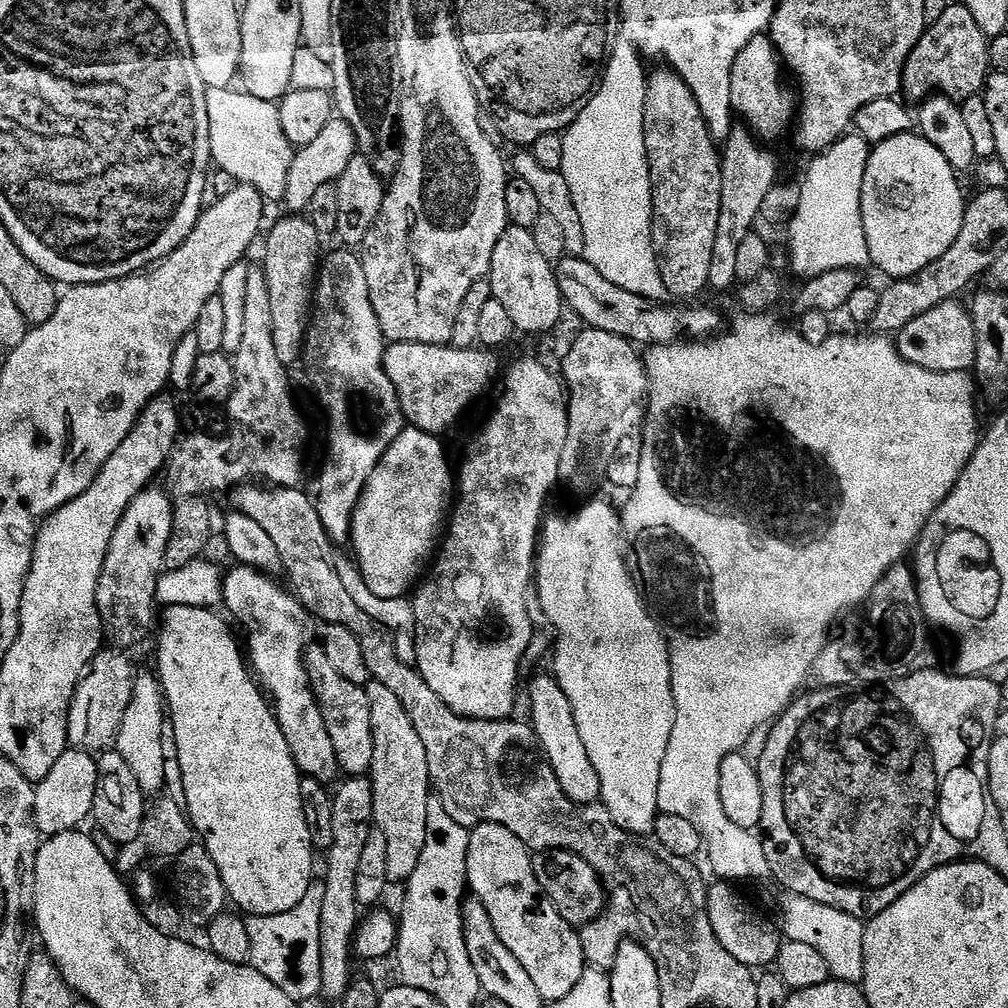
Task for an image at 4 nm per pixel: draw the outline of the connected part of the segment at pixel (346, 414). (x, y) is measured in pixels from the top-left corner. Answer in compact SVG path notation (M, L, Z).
M344 250L348 252L332 252L323 259L320 271L317 277L317 285L315 287L315 301L311 320L307 328L306 337L304 339L302 349L302 364L308 367L308 380L312 383L312 388L316 391L316 396L320 399L320 404L324 407L324 416L330 424L326 432L326 458L324 460L324 469L320 472L320 496L316 500L316 509L320 511L323 526L327 530L333 543L347 543L351 535L352 517L355 514L356 507L360 501L360 495L364 492L365 486L368 484L370 474L374 474L374 470L378 466L378 462L386 454L386 450L398 438L398 434L404 431L406 421L403 414L402 406L399 404L398 394L395 392L394 386L391 384L390 378L384 369L384 352L386 341L382 334L381 324L378 322L378 316L374 313L373 303L370 302L370 290L367 285L366 270L362 266L359 255L352 250Z

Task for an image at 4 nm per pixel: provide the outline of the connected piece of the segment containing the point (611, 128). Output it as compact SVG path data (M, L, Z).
M620 38L615 41L612 55L608 57L606 71L596 91L592 93L592 99L588 101L578 119L563 133L564 154L560 171L564 173L566 186L570 186L570 194L574 198L574 206L578 206L578 218L582 218L582 234L586 234L583 259L590 261L600 274L610 278L610 282L614 282L614 286L622 286L622 290L630 290L630 294L635 296L649 296L650 299L659 301L661 299L660 295L665 295L666 289L664 287L664 279L660 273L661 261L658 259L658 248L654 243L652 175L648 165L648 151L646 150L646 138L644 137L644 103L648 93L648 76L646 71L644 72L644 67L646 67L645 61L640 53L636 51L636 47L632 45L631 40Z

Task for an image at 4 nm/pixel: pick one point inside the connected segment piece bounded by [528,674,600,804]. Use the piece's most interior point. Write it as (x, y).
(552, 718)

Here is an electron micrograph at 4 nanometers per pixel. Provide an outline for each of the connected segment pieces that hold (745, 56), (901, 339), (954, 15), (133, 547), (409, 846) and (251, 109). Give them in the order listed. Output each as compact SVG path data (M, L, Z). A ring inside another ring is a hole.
M761 34L750 38L746 42L746 50L734 58L734 70L730 70L730 98L735 113L746 120L744 121L761 139L776 138L784 133L790 124L790 120L795 119L798 110L798 96L795 91L788 89L788 84L784 81L786 69L780 59L780 54L772 44L771 35Z
M959 299L947 300L934 306L934 310L926 310L926 314L918 314L918 318L914 318L914 322L907 324L895 337L894 343L900 356L906 358L906 362L910 362L914 366L922 366L926 370L968 372L975 362L976 334L971 311L965 305L963 308L960 303Z
M952 2L946 14L924 29L924 36L914 46L910 58L904 67L903 95L908 95L915 102L923 102L933 94L951 96L957 102L969 100L983 89L985 80L990 75L990 40L985 36L982 26L974 22L974 14L966 10L959 2Z
M156 487L145 488L137 494L134 502L130 502L120 525L114 530L102 574L98 578L96 605L100 620L105 626L107 639L124 650L132 650L128 648L142 643L151 632L153 635L154 621L158 616L156 587L165 571L166 546L174 526L174 500L163 487Z
M375 682L367 685L366 691L370 702L370 718L374 730L374 762L370 779L374 790L374 818L375 827L386 834L386 870L389 881L406 882L410 874L418 867L418 858L422 858L422 850L426 846L426 810L428 798L433 795L432 780L428 776L428 763L426 762L426 746L422 746L422 738L418 738L418 730L414 730L414 722L410 722L410 714L406 714L406 706L398 702L398 694L390 690L390 686Z
M231 87L214 88L208 94L208 130L215 167L232 174L241 185L260 189L265 201L283 201L286 182L292 169L294 145L284 133L280 109L273 101L254 98L248 95L247 91L232 91Z

